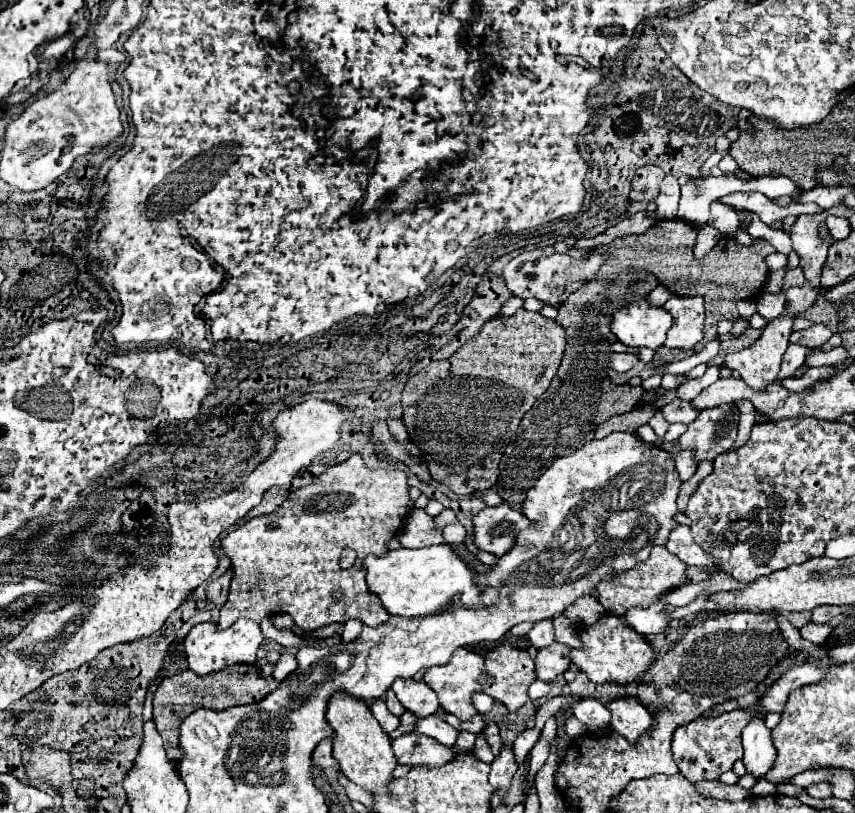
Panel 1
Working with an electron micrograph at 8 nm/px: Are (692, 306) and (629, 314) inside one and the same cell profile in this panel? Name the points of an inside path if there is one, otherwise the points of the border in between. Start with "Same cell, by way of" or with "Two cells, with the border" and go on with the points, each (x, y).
Two cells, with the border (663, 307), (664, 309), (667, 309), (667, 312), (670, 312), (673, 317), (673, 325), (672, 328), (667, 332), (667, 337), (664, 346)

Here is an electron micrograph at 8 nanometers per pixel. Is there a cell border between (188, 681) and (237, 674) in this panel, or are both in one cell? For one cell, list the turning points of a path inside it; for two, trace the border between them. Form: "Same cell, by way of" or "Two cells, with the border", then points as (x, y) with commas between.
Same cell, by way of (212, 680)

